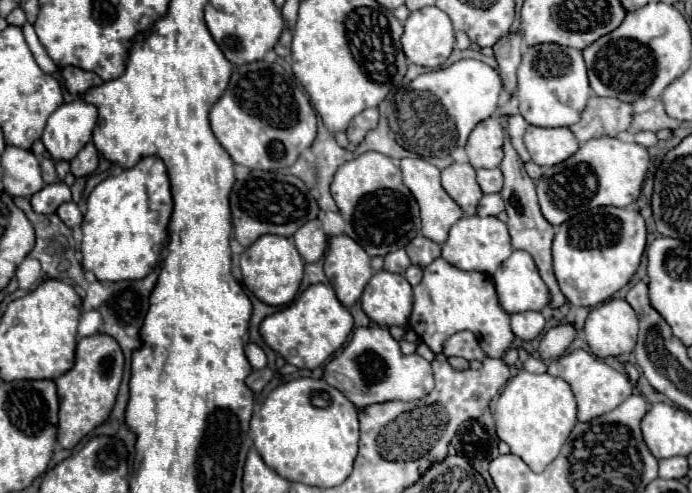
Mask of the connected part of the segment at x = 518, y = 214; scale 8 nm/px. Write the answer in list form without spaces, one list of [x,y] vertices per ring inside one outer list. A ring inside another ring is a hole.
[[[507,136],[505,138],[505,144],[503,144],[503,160],[499,164],[501,172],[503,172],[503,188],[501,188],[501,198],[505,202],[505,212],[509,216],[507,220],[507,228],[509,228],[509,236],[511,236],[511,246],[517,250],[525,250],[533,256],[537,268],[539,268],[539,274],[543,278],[543,282],[547,284],[549,288],[549,294],[551,294],[551,302],[549,306],[551,308],[559,308],[563,306],[567,300],[565,296],[561,294],[559,286],[557,286],[557,280],[553,276],[553,266],[551,266],[551,242],[553,242],[553,236],[555,236],[555,228],[543,218],[541,210],[539,210],[539,204],[537,204],[537,194],[535,194],[535,182],[529,178],[529,174],[525,172],[525,164],[521,162],[519,154],[515,152],[515,148],[511,146],[511,138]]]

